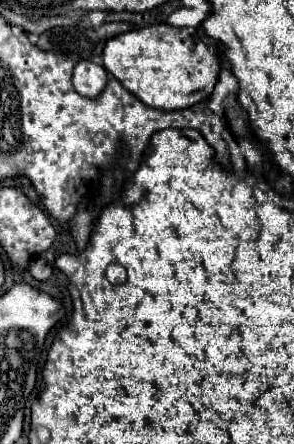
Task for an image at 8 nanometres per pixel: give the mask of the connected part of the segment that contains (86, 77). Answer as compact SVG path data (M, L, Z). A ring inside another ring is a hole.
M79 61L73 71L73 87L85 97L95 97L107 83L107 71L93 61Z

